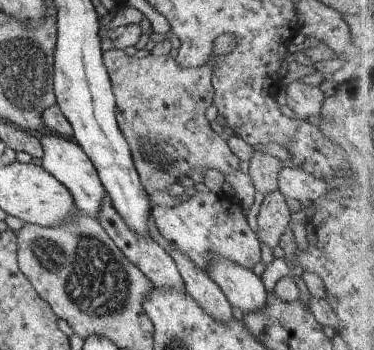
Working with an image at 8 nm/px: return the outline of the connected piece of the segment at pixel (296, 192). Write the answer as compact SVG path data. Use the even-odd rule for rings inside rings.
M285 167L279 175L279 190L287 198L295 198L304 202L308 200L314 203L315 200L334 189L333 184L328 184L318 175L303 169Z

